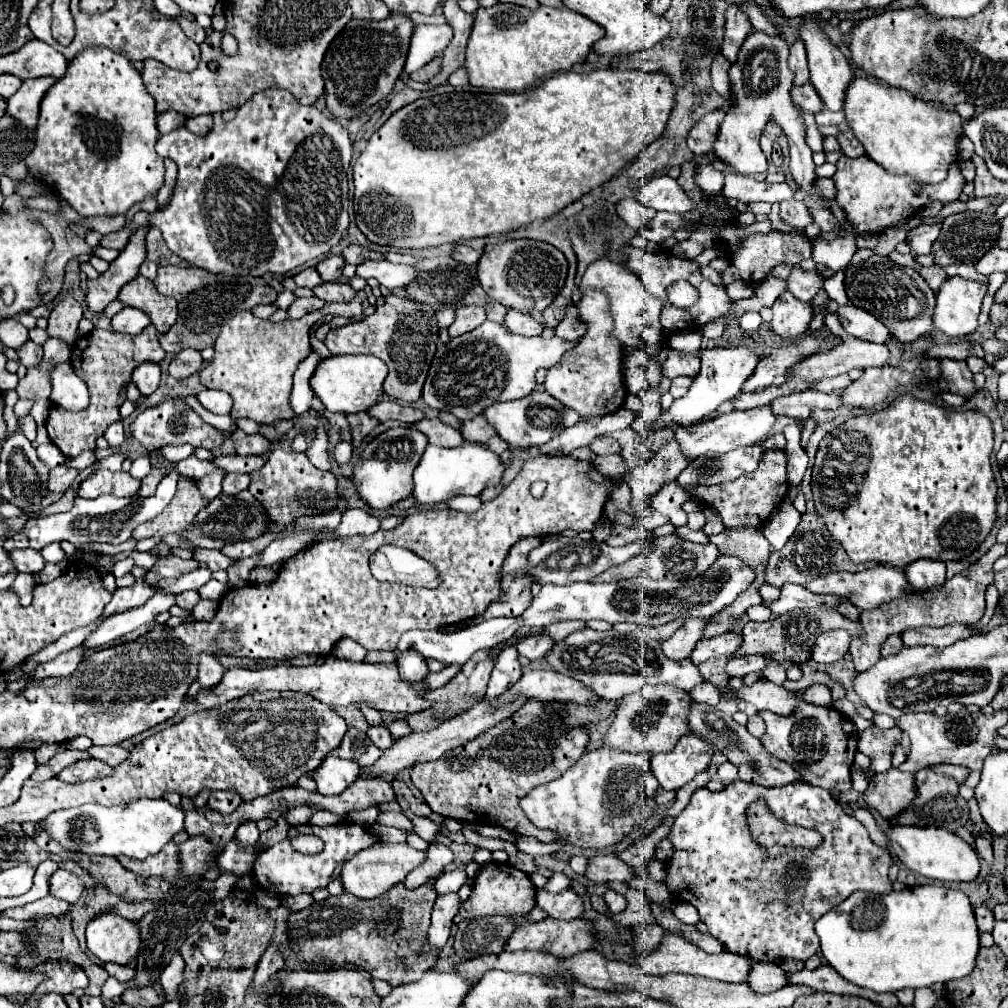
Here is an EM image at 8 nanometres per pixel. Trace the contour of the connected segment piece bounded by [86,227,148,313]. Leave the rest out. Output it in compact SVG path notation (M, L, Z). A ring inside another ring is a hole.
M140 227L136 233L130 235L128 245L110 263L110 269L106 273L98 275L98 279L88 279L86 281L86 287L88 287L86 303L88 303L92 313L104 311L104 307L118 297L118 291L132 277L138 275L138 269L140 269L142 261L146 259L144 231L148 231L148 227Z

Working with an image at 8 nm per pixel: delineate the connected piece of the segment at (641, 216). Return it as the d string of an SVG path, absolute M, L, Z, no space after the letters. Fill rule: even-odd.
M636 197L622 199L616 205L616 213L620 215L620 219L624 219L624 223L628 223L636 231L640 227L644 227L644 223L648 223L656 215L656 211L652 211L652 207L644 207Z

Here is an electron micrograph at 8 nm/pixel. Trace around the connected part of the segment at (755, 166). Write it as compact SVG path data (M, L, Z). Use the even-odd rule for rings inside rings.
M752 31L740 47L738 61L732 63L728 71L732 83L732 103L726 107L726 117L720 125L718 139L714 143L714 153L726 161L736 173L750 175L762 173L768 169L768 161L759 144L761 130L772 121L780 125L790 143L790 171L800 183L802 191L820 195L814 189L814 161L812 149L806 145L806 125L800 111L790 99L792 89L792 71L788 69L788 43L782 35L766 35L762 31Z

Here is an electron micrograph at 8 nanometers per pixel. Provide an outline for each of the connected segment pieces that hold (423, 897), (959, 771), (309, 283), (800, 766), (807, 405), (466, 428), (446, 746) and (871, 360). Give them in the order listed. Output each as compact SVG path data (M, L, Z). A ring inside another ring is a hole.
M434 879L424 883L422 887L408 891L402 883L392 887L386 895L374 899L358 899L350 893L328 897L324 901L316 901L314 905L290 913L288 929L292 937L292 947L302 961L308 963L328 963L328 965L356 965L368 971L372 977L390 983L392 987L410 983L420 979L420 975L432 969L438 961L440 951L430 947L428 943L428 927L430 927L430 913L436 901ZM392 909L398 911L400 927L392 935L380 935L374 929L374 921Z
M930 765L930 769L936 773L942 773L942 775L950 775L958 783L964 783L970 773L966 767L958 767L958 765Z
M312 267L312 269L304 269L302 273L298 273L298 275L294 275L294 277L288 277L288 279L284 279L282 281L282 285L286 287L286 289L296 289L296 287L316 287L316 285L320 285L322 283L322 279L320 279L320 275L318 275L318 271Z
M808 703L800 705L792 717L780 717L772 711L762 711L760 715L766 721L766 733L760 737L764 749L796 767L796 771L800 771L798 781L824 787L832 795L846 793L852 787L850 767L854 763L858 737L848 717L836 709Z
M802 391L802 393L790 393L784 397L778 397L770 403L772 411L776 415L786 415L792 419L808 419L812 409L838 409L840 391L832 393L820 393L820 391Z
M476 415L476 419L460 421L460 433L470 443L472 441L476 441L476 443L488 443L496 435L496 429L492 425L488 425L488 421L484 419L484 415Z
M518 699L516 703L508 705L508 707L502 707L502 709L488 709L484 707L484 703L478 703L476 707L472 707L472 711L466 711L464 715L458 715L456 719L436 727L436 731L428 731L428 735L420 735L420 733L412 733L408 737L402 737L398 741L394 741L392 749L384 751L382 757L370 767L370 769L362 769L360 775L372 775L372 777L378 777L378 775L384 775L384 773L390 773L390 775L396 775L398 771L402 771L404 767L412 767L414 763L418 761L436 761L440 759L440 755L444 755L446 751L458 747L458 745L464 745L466 741L478 737L480 733L484 733L486 729L494 727L496 723L504 721L506 717L510 717L514 711L518 711L526 701L524 699Z
M828 312L824 319L825 326L835 335L842 338L842 343L838 347L832 347L828 351L816 353L800 363L796 363L796 367L792 367L792 371L788 373L788 377L798 377L802 381L810 381L810 379L822 379L822 377L836 377L842 373L848 373L852 367L882 367L888 363L888 347L886 345L878 345L878 343L864 343L862 339L856 339L848 334L842 328L836 313Z

